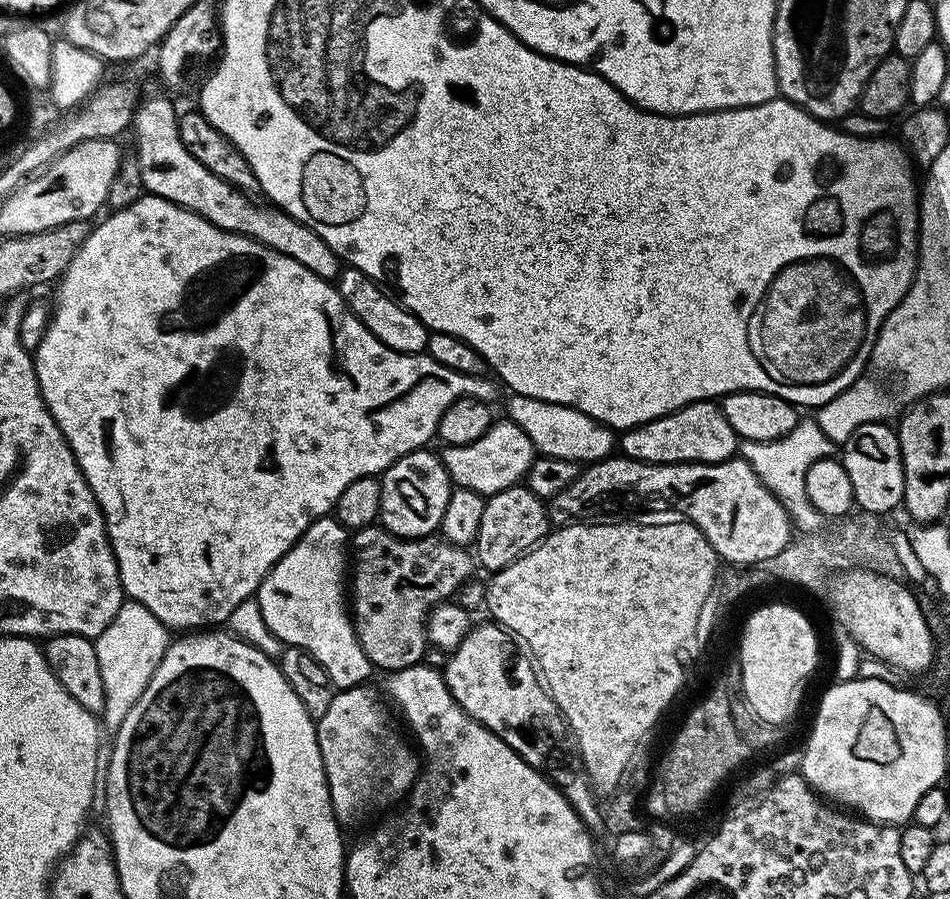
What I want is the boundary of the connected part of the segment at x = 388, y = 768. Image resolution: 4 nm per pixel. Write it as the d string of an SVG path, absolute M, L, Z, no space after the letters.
M368 686L346 688L333 695L330 710L315 721L332 809L342 826L362 823L375 808L386 807L395 796L403 797L416 780L417 753L413 749L412 753L408 748L395 748L392 736L380 736L388 728L388 712L381 700Z

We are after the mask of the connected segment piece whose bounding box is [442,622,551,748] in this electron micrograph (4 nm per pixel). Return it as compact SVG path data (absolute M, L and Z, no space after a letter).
M495 622L487 623L477 623L468 629L466 638L462 638L460 645L447 657L448 665L443 665L442 671L454 702L512 748L512 728L516 728L520 720L528 720L528 712L544 712L551 695L544 688L531 655L519 646L518 637Z

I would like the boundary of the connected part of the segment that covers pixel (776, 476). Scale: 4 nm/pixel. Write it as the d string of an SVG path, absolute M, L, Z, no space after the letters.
M812 416L801 417L794 430L780 439L774 439L770 442L743 440L738 446L739 457L747 461L754 472L758 474L759 480L779 498L784 509L787 510L788 516L794 522L806 520L811 515L814 517L812 526L809 526L808 530L809 533L815 535L825 529L828 518L815 511L813 503L810 502L809 495L806 494L805 476L814 462L829 459L835 450L836 446L832 440L826 438L826 434L822 433L821 427Z

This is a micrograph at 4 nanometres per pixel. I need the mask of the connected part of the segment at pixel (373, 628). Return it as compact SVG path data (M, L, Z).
M373 526L370 528L358 528L350 536L350 615L352 625L356 631L358 642L362 650L366 650L366 658L370 658L373 669L384 671L384 674L391 674L398 670L406 670L410 666L421 663L425 659L424 651L429 651L428 643L428 615L430 615L439 604L451 601L456 592L466 581L473 579L472 564L474 568L474 556L467 547L460 547L452 544L439 534L430 536L419 536L413 540L407 540L401 536L396 536L393 532L388 532L382 526Z

